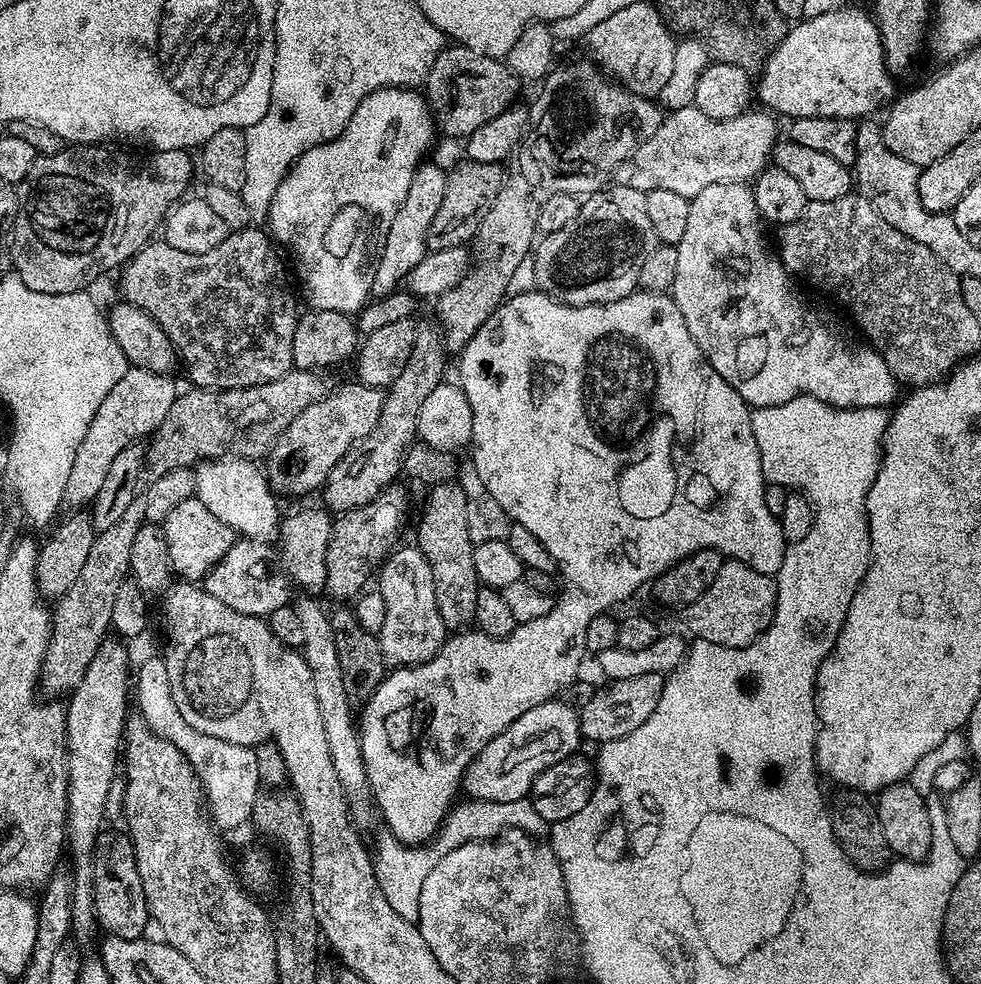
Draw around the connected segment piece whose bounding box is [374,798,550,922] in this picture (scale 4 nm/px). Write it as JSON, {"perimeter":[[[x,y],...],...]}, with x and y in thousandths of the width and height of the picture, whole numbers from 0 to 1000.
{"perimeter":[[[480,811],[471,813],[462,816],[457,822],[457,828],[454,829],[449,845],[439,856],[431,860],[421,860],[411,858],[399,848],[391,848],[383,858],[383,866],[381,862],[383,894],[393,917],[398,917],[402,929],[406,929],[411,935],[426,936],[426,909],[430,909],[430,896],[434,896],[438,884],[442,884],[442,880],[446,880],[446,876],[455,872],[459,864],[467,864],[467,860],[475,856],[501,854],[517,841],[527,841],[547,852],[554,851],[560,845],[560,837],[552,831],[552,827],[548,827],[548,823],[544,823],[541,812],[535,811],[524,815],[495,815]]]}

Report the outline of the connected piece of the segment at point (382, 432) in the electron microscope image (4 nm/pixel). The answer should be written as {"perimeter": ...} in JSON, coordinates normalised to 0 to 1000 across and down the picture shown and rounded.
{"perimeter":[[[429,328],[424,334],[422,356],[418,356],[418,368],[414,368],[410,380],[406,380],[399,394],[394,395],[389,421],[381,437],[377,437],[377,441],[366,447],[345,468],[340,478],[336,478],[328,503],[331,508],[329,511],[339,521],[356,520],[365,514],[373,514],[373,510],[385,506],[385,502],[405,487],[404,483],[409,483],[412,459],[425,446],[426,417],[430,417],[434,400],[438,400],[438,396],[442,396],[454,385],[453,362],[455,363],[455,355],[448,332],[443,328]]]}

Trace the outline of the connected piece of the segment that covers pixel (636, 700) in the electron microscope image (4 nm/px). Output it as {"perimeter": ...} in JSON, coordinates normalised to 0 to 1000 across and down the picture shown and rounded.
{"perimeter":[[[650,685],[650,689],[634,689],[609,698],[606,709],[590,721],[591,746],[596,753],[608,752],[609,757],[634,754],[638,746],[650,742],[667,721],[671,717],[671,709],[675,709],[678,685]]]}

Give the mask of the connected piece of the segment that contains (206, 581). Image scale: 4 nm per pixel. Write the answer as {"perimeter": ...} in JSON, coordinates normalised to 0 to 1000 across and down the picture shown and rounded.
{"perimeter":[[[252,547],[242,548],[236,558],[213,579],[206,590],[209,602],[222,612],[230,612],[243,624],[271,628],[279,620],[291,617],[294,610],[294,589],[281,578],[281,569],[272,552]]]}

